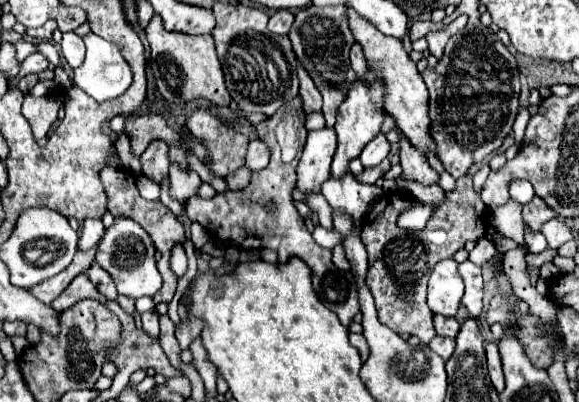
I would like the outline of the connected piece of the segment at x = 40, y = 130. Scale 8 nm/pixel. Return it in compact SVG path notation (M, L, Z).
M52 91L44 97L28 97L28 95L24 97L22 115L28 119L36 141L40 141L42 137L48 135L62 103L64 103L64 95L60 95L58 91Z

